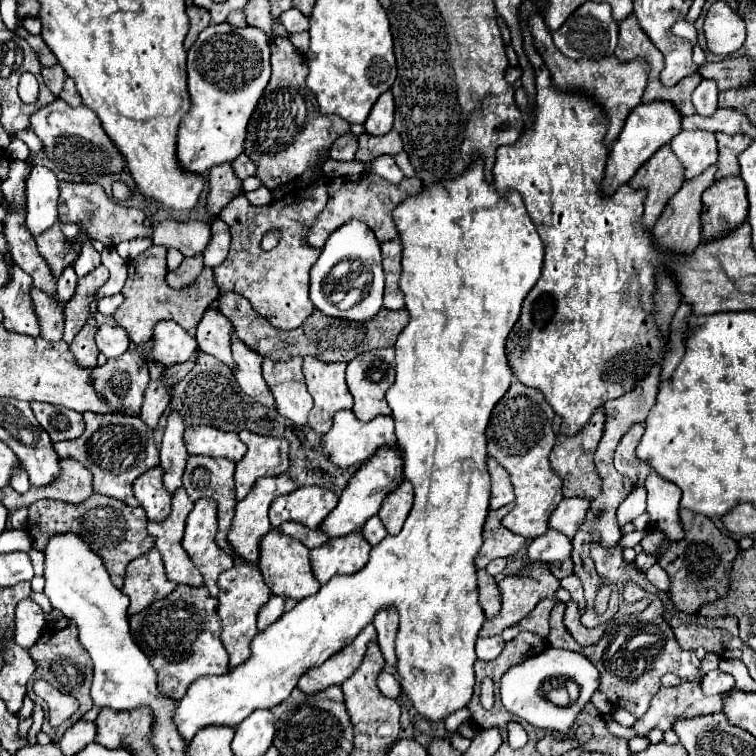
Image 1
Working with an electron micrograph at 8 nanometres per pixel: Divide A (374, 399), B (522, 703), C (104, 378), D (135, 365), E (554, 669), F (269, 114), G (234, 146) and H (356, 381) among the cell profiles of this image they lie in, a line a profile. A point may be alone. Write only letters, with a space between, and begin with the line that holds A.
A H
B E
C D
F
G

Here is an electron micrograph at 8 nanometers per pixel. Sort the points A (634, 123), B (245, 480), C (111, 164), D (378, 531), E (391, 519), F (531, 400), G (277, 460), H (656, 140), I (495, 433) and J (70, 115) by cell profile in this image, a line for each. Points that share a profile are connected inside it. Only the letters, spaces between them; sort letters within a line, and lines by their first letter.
A H
B G
C J
D
E
F I

